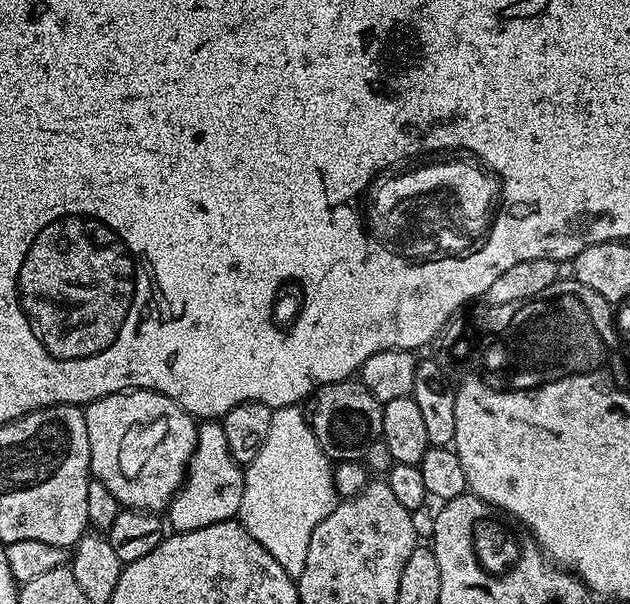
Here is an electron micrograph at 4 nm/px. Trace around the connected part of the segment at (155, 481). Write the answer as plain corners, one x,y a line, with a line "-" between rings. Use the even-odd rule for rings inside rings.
134,388
104,396
84,405
83,411
87,422
87,442
91,446
89,471
92,479
107,486
122,508
164,513
185,481
186,468
196,448
198,421
174,404
171,398
147,388

